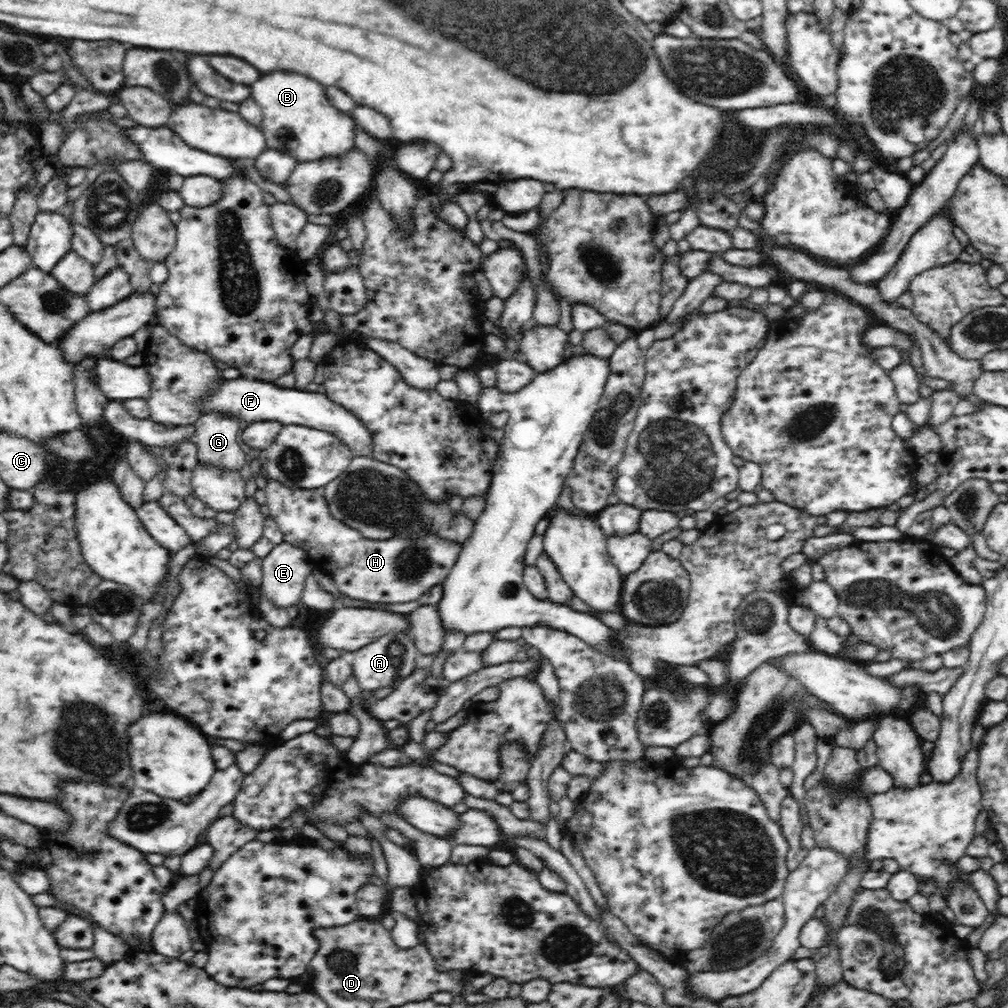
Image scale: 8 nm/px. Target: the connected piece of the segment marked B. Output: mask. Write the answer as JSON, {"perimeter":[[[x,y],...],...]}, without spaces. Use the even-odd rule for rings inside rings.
{"perimeter":[[[272,72],[256,80],[251,92],[264,114],[260,129],[266,132],[268,149],[288,154],[298,163],[310,163],[322,158],[348,155],[355,148],[355,120],[328,102],[324,86],[318,82],[294,72]]]}

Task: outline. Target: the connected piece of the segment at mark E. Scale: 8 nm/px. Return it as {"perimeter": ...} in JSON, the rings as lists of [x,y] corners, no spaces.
{"perimeter":[[[280,542],[262,564],[261,587],[266,598],[278,608],[300,604],[305,578],[317,565],[313,553],[294,548],[292,543]]]}

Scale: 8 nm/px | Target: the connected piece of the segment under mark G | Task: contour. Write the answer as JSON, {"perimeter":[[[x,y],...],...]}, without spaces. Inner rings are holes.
{"perimeter":[[[210,412],[198,417],[193,427],[192,440],[198,447],[198,461],[228,467],[230,472],[241,470],[246,464],[240,449],[239,420],[227,414]]]}

